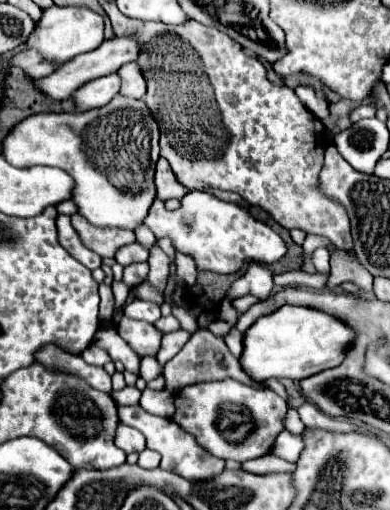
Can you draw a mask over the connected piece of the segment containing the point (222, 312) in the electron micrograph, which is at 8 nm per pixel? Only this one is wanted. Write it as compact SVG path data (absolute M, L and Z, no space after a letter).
M227 296L227 298L223 298L223 302L219 304L219 318L221 318L221 320L225 320L225 322L229 322L231 326L235 326L235 324L237 324L239 314L237 314L237 310L233 308L233 304L231 304L231 298L229 298L229 296Z

